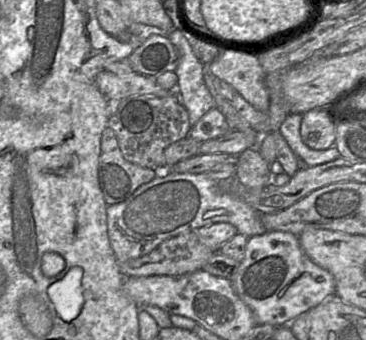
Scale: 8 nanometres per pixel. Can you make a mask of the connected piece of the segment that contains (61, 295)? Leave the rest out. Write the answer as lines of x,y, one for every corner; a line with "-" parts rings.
72,267
61,280
53,283
47,289
47,294
58,315
65,321
71,321
80,313
84,301
81,280
82,268

